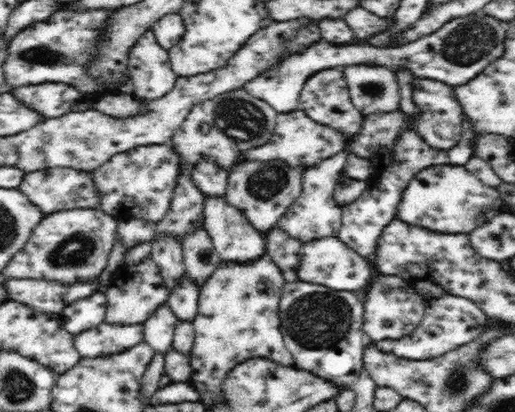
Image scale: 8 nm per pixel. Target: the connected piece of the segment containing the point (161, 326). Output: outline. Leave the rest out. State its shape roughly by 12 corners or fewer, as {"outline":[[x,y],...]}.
{"outline":[[167,303],[143,322],[143,337],[155,352],[173,346],[179,318]]}

